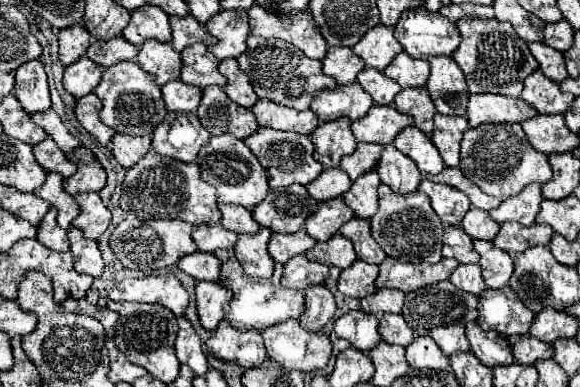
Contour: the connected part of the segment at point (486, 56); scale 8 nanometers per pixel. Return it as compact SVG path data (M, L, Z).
M459 19L461 45L451 53L455 63L465 73L471 93L499 93L509 97L519 97L523 91L523 81L537 69L537 61L531 55L527 43L513 31L509 23L497 19Z

